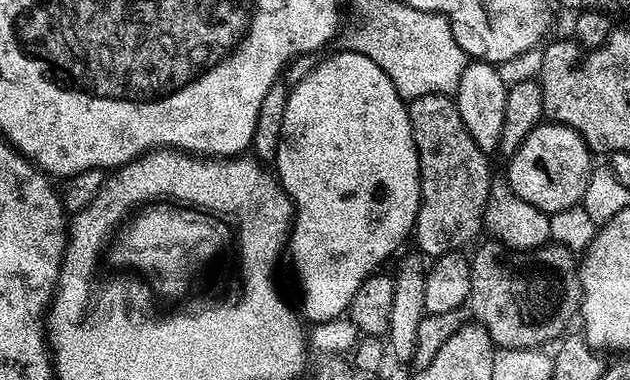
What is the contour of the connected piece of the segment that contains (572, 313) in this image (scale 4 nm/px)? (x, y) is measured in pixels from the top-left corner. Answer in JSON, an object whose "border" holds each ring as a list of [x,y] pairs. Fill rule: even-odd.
{"border":[[[496,239],[488,240],[470,257],[470,309],[472,305],[472,313],[476,316],[473,318],[492,334],[493,346],[500,349],[540,349],[563,338],[569,332],[568,324],[577,320],[580,311],[582,294],[577,254],[555,243],[517,251]]]}

